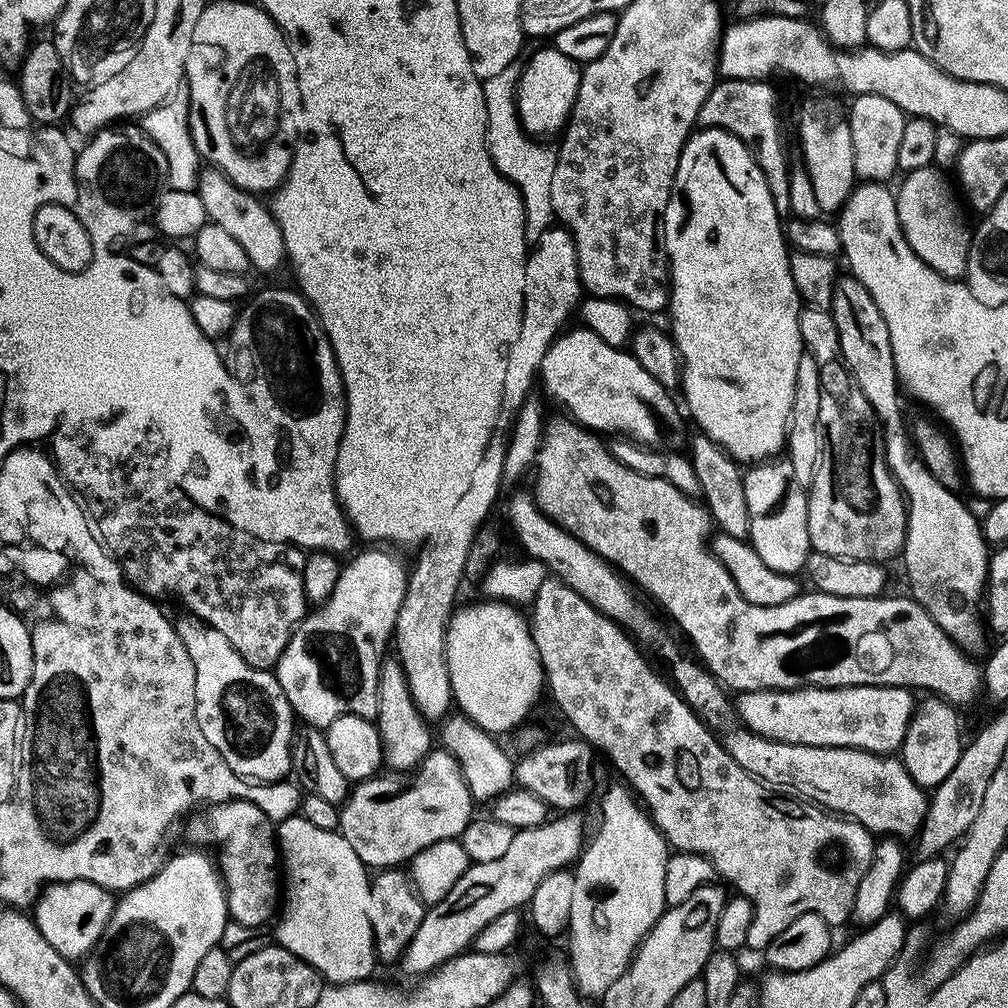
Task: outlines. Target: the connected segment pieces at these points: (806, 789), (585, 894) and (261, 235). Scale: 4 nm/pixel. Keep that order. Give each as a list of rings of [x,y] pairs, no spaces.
[[[735,726],[722,732],[724,748],[757,780],[780,790],[791,790],[821,808],[861,824],[880,838],[915,837],[928,812],[929,797],[910,778],[903,760],[892,754],[863,752],[857,748],[815,748],[787,744]]]
[[[627,787],[624,788],[612,788],[601,798],[600,825],[593,836],[591,833],[587,837],[580,858],[574,865],[574,895],[570,905],[570,922],[566,929],[567,959],[570,961],[572,976],[576,979],[576,987],[585,998],[603,997],[608,987],[632,963],[632,955],[666,907],[666,862],[670,855],[668,841],[652,823],[652,817],[641,807],[637,797]]]
[[[208,166],[200,173],[198,191],[202,198],[202,206],[206,206],[209,221],[217,224],[226,233],[232,234],[239,246],[245,250],[253,269],[260,272],[272,272],[286,260],[284,239],[278,222],[272,216],[272,209],[264,204],[259,195],[242,190],[230,182],[219,170]]]

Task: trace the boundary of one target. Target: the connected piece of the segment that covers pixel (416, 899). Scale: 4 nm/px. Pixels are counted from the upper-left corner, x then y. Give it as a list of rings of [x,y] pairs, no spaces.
[[[403,867],[386,868],[377,871],[371,877],[370,890],[370,926],[376,943],[376,959],[381,965],[392,964],[403,957],[410,946],[414,934],[418,934],[418,926],[422,926],[422,918],[426,905],[412,884],[411,875]]]

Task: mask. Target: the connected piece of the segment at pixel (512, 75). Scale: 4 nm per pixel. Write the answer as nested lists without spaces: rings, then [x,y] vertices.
[[[513,66],[494,74],[494,78],[483,81],[488,119],[484,142],[496,169],[520,192],[524,203],[524,234],[529,241],[536,242],[543,232],[554,224],[550,206],[550,186],[554,183],[557,149],[547,148],[544,145],[547,143],[527,134],[520,124],[516,108],[516,85],[520,73],[521,69]]]

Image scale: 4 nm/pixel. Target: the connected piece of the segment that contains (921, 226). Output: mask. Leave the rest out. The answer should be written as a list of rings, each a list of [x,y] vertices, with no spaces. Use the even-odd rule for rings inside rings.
[[[931,165],[907,173],[904,184],[896,192],[896,209],[908,245],[935,272],[948,279],[963,279],[968,273],[968,258],[971,248],[971,231],[967,228],[952,194],[952,190],[939,169]]]

